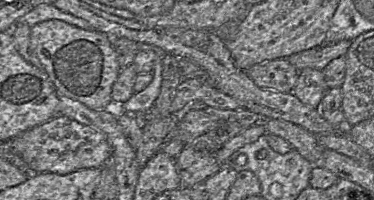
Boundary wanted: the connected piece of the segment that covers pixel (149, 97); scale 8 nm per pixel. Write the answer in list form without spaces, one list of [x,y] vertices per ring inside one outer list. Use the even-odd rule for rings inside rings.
[[[138,42],[136,43],[138,50],[151,50],[157,54],[155,65],[152,71],[153,78],[145,89],[134,93],[129,100],[121,104],[121,107],[122,111],[126,111],[134,115],[144,115],[152,109],[160,93],[162,82],[162,59],[165,55],[165,52],[154,45]]]

